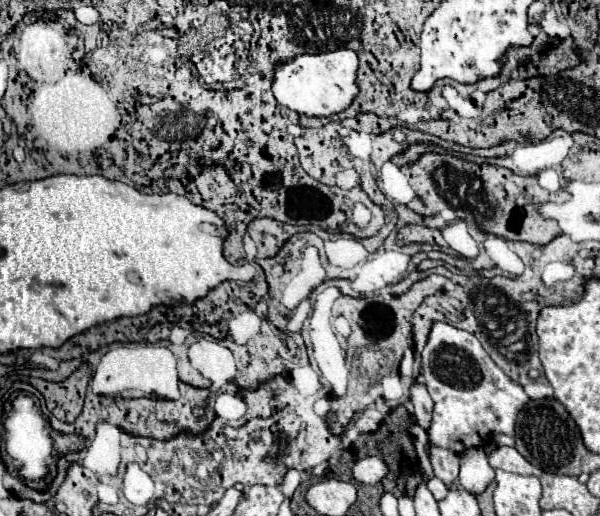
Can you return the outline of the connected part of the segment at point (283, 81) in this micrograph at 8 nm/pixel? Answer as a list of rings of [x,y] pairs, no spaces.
[[[339,48],[335,52],[315,56],[303,54],[291,62],[275,66],[273,94],[281,106],[287,106],[297,114],[329,118],[333,114],[347,110],[355,96],[359,94],[357,68],[359,68],[357,54],[349,48]]]

